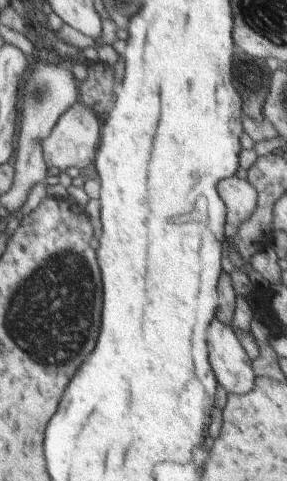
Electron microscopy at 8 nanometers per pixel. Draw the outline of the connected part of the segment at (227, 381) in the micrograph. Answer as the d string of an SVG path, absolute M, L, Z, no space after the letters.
M214 323L210 327L210 363L214 363L214 375L218 375L218 383L230 394L248 394L256 382L252 362L241 347L238 339L233 335L232 328L222 323Z

